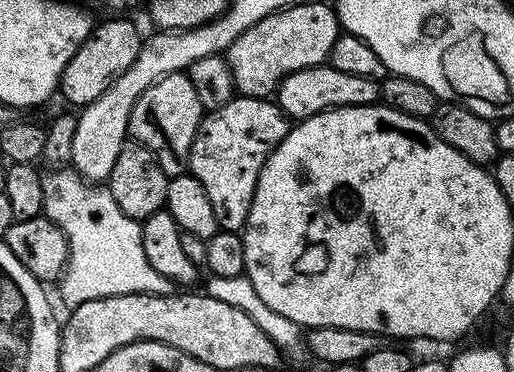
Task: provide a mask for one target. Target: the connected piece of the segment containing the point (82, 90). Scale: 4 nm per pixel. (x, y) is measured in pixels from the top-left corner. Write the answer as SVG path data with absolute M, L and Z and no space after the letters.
M106 19L99 22L91 31L89 37L82 42L80 49L72 53L72 61L64 65L62 76L58 82L58 91L68 102L71 108L81 109L87 107L124 69L132 69L132 61L136 61L136 53L140 53L144 42L144 35L138 32L138 27L130 19Z

